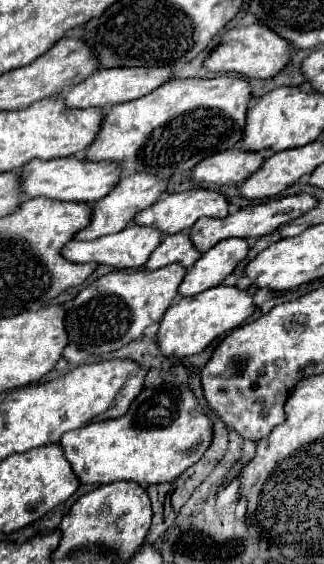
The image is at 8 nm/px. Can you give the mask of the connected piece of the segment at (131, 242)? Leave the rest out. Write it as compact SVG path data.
M130 224L124 230L116 232L116 234L108 234L90 242L76 242L70 240L64 248L62 248L62 256L68 262L78 262L78 264L86 264L86 262L96 262L96 264L106 264L106 266L114 266L118 270L126 270L126 268L140 268L144 266L144 262L148 260L148 256L152 254L152 250L160 244L162 240L162 232L154 230L154 228L144 228L144 226L136 226Z

